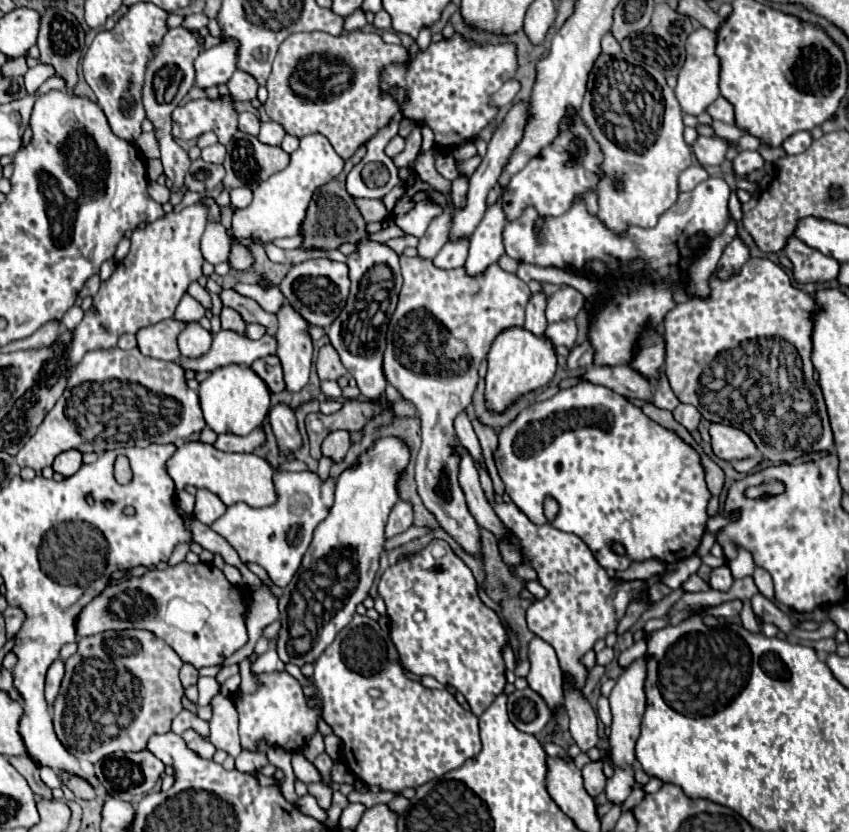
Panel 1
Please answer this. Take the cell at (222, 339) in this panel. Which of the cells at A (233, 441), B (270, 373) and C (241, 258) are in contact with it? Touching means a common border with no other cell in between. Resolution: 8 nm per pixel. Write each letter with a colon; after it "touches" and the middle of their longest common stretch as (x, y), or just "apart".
A: apart
B: touches (263, 357)
C: apart

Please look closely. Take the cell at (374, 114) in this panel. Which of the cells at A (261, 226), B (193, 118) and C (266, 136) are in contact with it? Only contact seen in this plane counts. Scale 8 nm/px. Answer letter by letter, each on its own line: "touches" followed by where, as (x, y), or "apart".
A: touches (329, 143)
B: apart
C: touches (280, 124)

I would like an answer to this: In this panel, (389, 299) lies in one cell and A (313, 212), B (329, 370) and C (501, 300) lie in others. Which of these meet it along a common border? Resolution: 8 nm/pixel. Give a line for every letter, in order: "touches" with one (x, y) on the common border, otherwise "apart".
A: touches (370, 240)
B: touches (339, 358)
C: touches (389, 320)

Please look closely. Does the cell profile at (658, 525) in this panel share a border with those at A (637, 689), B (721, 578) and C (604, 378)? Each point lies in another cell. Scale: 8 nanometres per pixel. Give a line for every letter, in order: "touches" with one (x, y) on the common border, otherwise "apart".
A: apart
B: apart
C: touches (607, 387)

